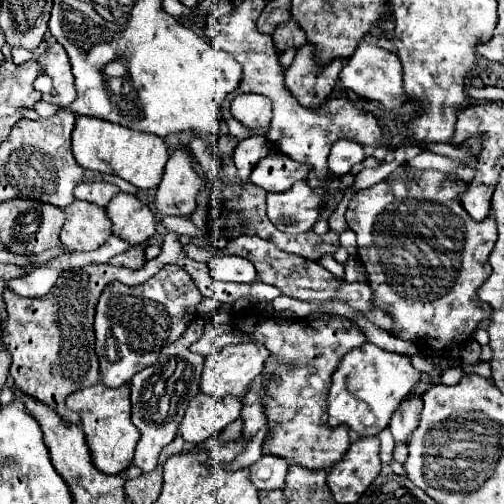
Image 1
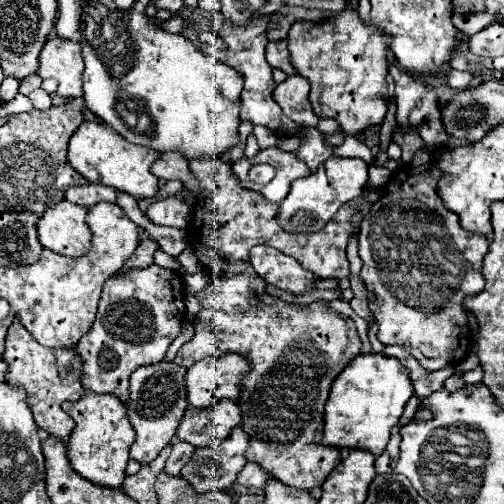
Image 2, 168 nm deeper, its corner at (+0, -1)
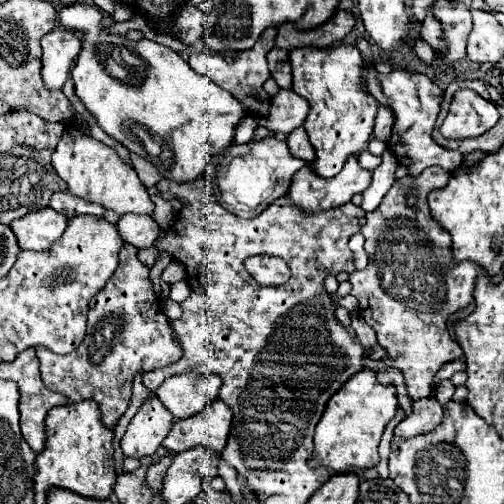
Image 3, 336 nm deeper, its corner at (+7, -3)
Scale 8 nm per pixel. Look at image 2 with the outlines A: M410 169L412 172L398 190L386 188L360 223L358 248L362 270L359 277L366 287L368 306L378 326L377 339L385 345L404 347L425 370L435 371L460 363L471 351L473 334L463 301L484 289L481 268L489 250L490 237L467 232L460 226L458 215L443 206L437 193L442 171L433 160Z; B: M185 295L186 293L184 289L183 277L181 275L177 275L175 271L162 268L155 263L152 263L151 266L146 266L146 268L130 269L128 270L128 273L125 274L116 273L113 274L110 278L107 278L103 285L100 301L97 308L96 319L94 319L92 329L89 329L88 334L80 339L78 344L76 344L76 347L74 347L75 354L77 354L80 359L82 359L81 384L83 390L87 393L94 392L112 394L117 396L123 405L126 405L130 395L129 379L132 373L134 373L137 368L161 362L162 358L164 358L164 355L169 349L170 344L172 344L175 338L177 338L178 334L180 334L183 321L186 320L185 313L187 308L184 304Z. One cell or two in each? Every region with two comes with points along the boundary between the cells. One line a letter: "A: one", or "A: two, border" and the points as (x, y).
A: one
B: one

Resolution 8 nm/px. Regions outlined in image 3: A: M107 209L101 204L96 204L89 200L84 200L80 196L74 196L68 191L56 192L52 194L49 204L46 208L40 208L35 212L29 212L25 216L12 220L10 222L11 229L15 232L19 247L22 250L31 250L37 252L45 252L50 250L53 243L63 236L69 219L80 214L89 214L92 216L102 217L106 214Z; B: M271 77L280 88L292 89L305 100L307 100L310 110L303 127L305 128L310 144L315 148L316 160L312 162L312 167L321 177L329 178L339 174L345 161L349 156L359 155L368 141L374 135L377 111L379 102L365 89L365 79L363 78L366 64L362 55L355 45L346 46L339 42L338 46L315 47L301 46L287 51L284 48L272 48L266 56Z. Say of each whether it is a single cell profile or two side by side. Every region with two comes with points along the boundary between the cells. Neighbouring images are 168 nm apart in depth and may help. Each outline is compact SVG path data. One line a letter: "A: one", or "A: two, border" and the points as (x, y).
A: two, border (48, 205), (59, 211), (69, 218)
B: two, border (289, 51), (288, 60), (291, 68), (292, 88)

